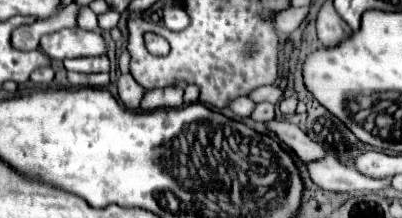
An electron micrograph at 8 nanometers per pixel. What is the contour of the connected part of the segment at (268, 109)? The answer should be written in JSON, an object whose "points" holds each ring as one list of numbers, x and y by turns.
{"points":[[268,102,257,103,254,112,250,118,257,122,266,122,274,119,275,106]]}

